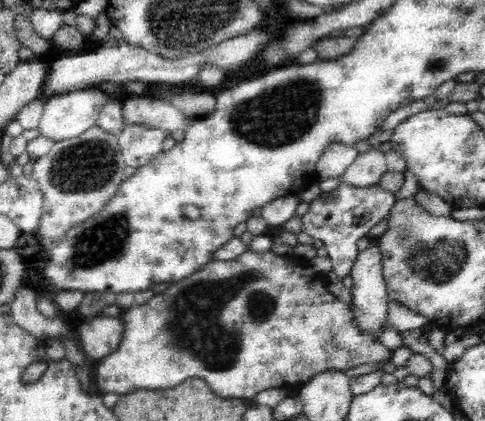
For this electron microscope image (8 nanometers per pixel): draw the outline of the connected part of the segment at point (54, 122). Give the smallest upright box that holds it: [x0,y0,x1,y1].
[37,86,108,142]

